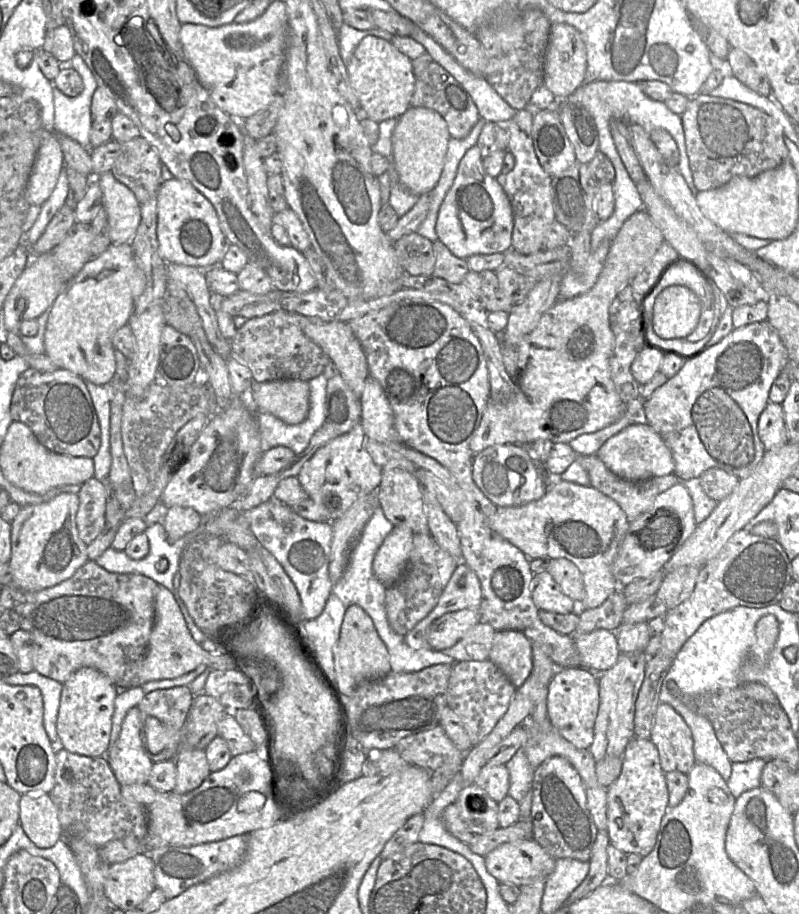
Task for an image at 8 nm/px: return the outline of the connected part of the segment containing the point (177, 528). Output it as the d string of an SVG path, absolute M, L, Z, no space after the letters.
M172 506L162 518L169 544L195 531L203 524L203 516L190 507Z

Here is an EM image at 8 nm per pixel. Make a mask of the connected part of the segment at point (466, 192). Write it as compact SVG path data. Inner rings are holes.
M472 146L461 159L455 179L439 208L438 239L456 257L505 253L512 248L513 211L502 186L483 167L480 148Z

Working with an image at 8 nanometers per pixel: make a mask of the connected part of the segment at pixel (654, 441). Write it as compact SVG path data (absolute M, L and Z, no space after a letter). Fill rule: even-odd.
M645 421L633 423L610 437L596 455L611 472L633 482L672 474L675 469L671 450L662 437Z

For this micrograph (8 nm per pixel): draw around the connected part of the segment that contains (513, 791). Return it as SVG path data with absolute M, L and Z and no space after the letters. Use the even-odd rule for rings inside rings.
M524 746L505 764L510 775L508 795L520 802L532 790L534 768L530 765Z

